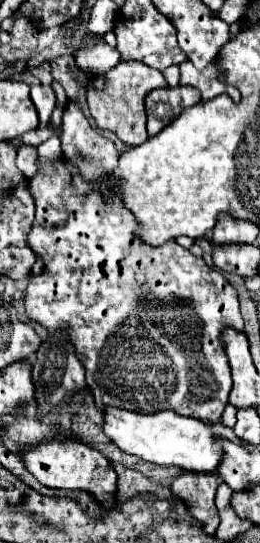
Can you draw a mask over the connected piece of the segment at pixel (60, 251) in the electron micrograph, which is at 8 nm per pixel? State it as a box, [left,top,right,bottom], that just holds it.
[24,160,244,424]

